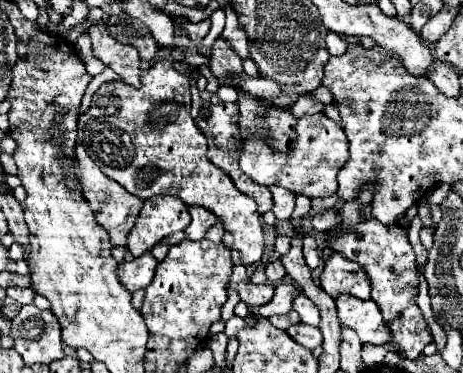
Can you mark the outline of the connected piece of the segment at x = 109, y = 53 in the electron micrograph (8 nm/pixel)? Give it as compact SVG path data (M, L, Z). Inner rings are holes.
M99 22L95 26L91 26L89 30L89 36L93 40L93 50L95 54L109 66L113 68L121 80L129 86L139 86L139 54L133 46L125 46L125 44L119 44L115 42L105 24Z

